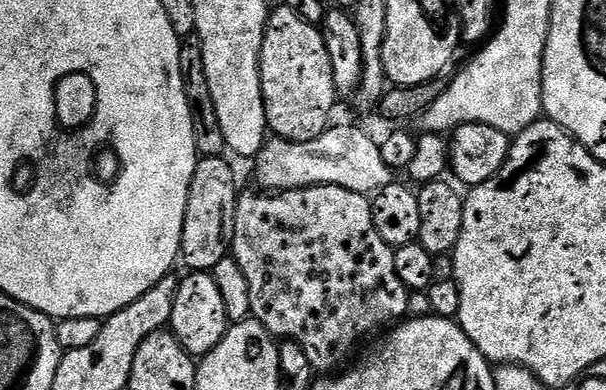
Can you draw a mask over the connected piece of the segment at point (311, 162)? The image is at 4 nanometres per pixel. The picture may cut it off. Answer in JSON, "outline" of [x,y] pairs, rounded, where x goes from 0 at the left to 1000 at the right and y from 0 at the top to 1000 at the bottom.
{"outline":[[[554,323],[510,364],[475,364],[450,351],[419,408],[422,467],[431,490],[490,487],[500,477],[556,477],[612,503],[650,462],[650,438],[630,410],[627,367],[587,323]]]}

